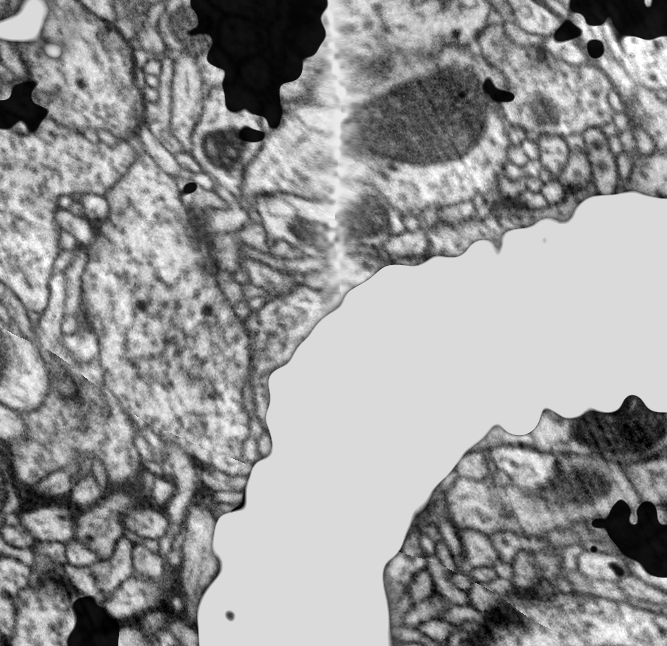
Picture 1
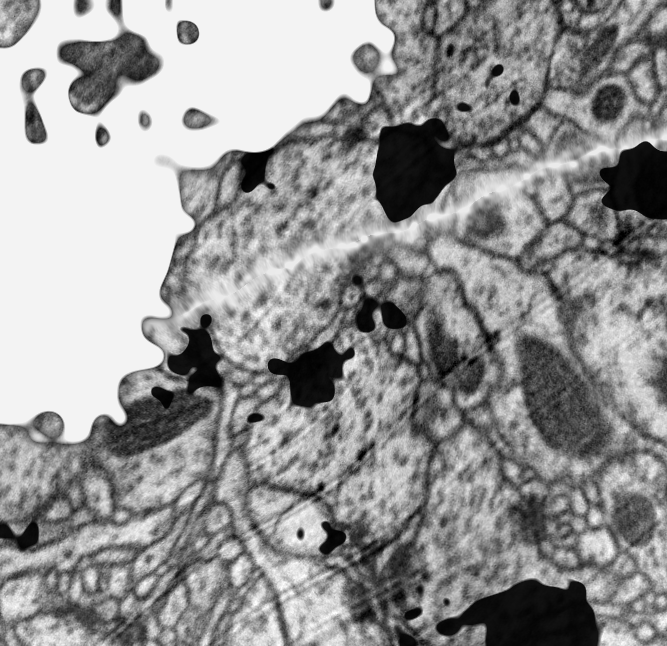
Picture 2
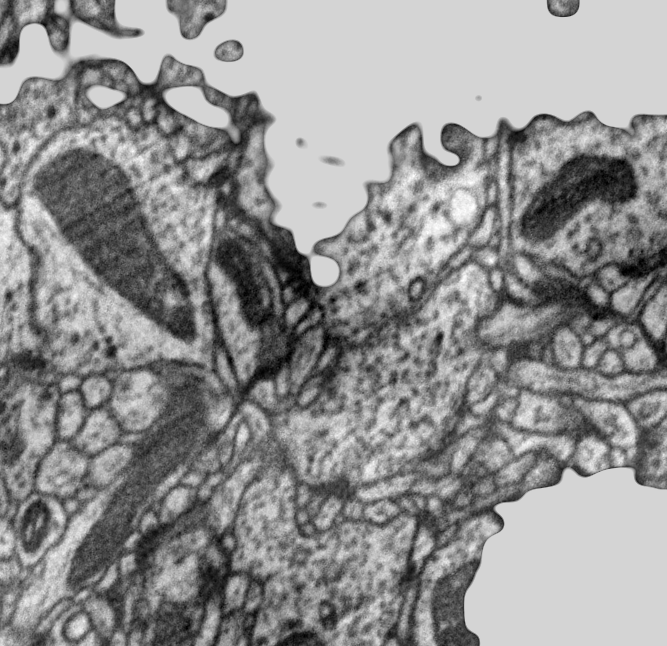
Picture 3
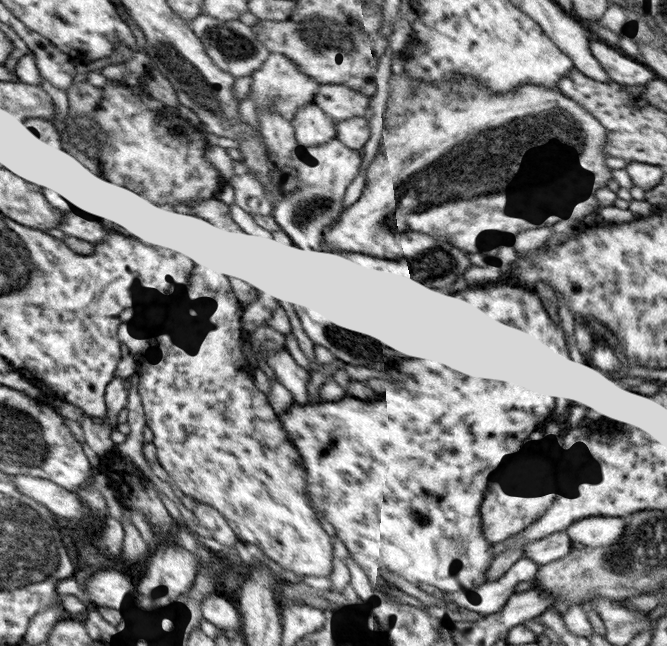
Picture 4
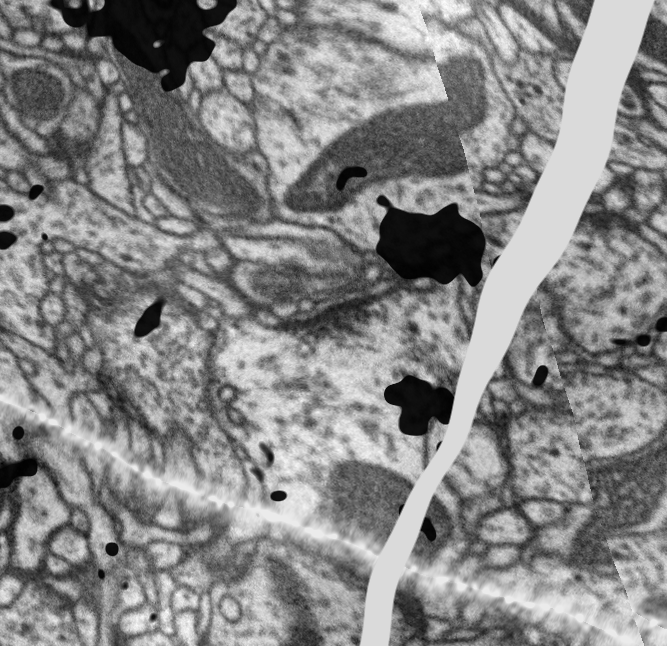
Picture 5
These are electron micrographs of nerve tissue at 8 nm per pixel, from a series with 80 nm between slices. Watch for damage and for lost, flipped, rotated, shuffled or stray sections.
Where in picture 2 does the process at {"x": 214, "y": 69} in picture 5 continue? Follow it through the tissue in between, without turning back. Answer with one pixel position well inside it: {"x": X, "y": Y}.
{"x": 554, "y": 198}

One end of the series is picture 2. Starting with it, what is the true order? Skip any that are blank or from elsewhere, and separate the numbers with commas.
2, 1, 4, 3, 5

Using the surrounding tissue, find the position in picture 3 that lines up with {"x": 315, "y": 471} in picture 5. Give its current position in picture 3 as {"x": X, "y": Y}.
{"x": 438, "y": 210}

